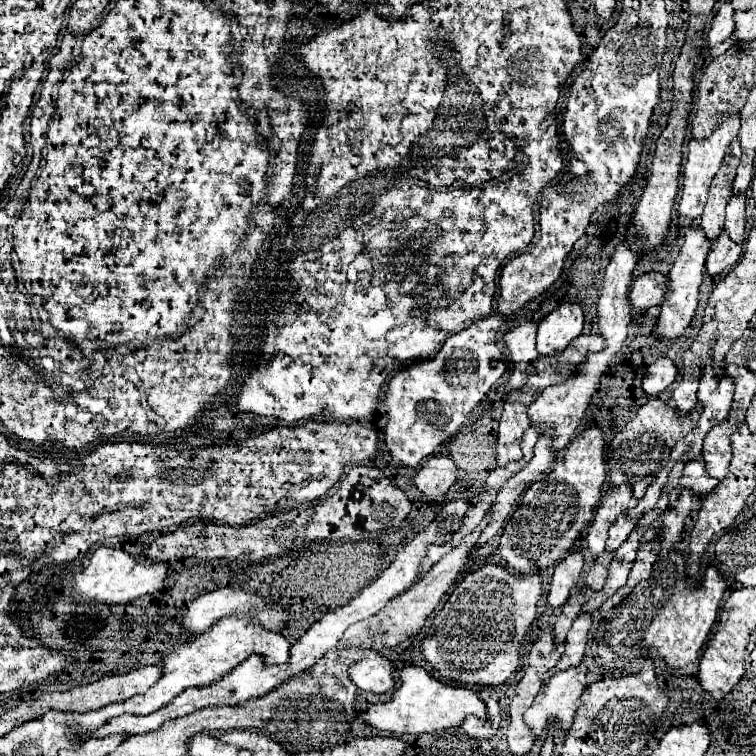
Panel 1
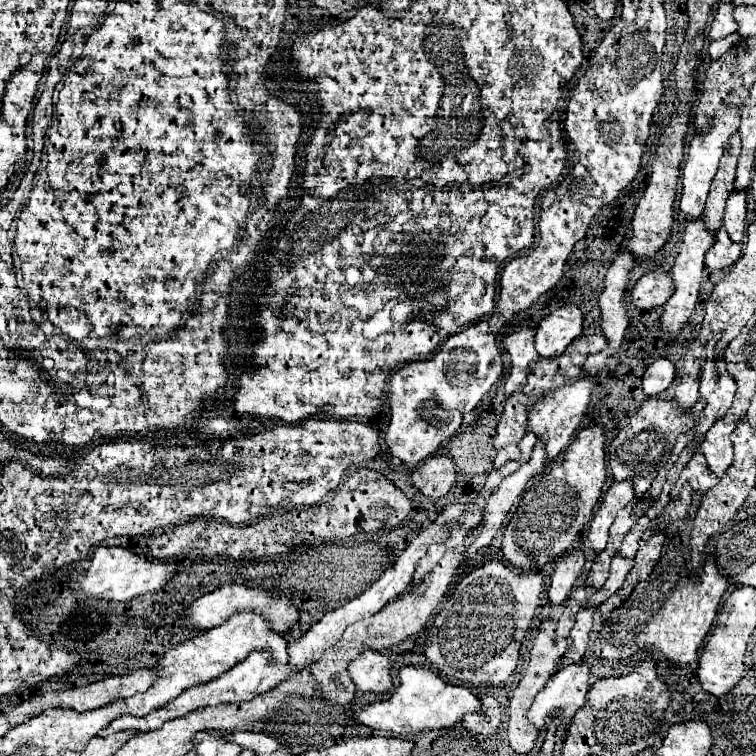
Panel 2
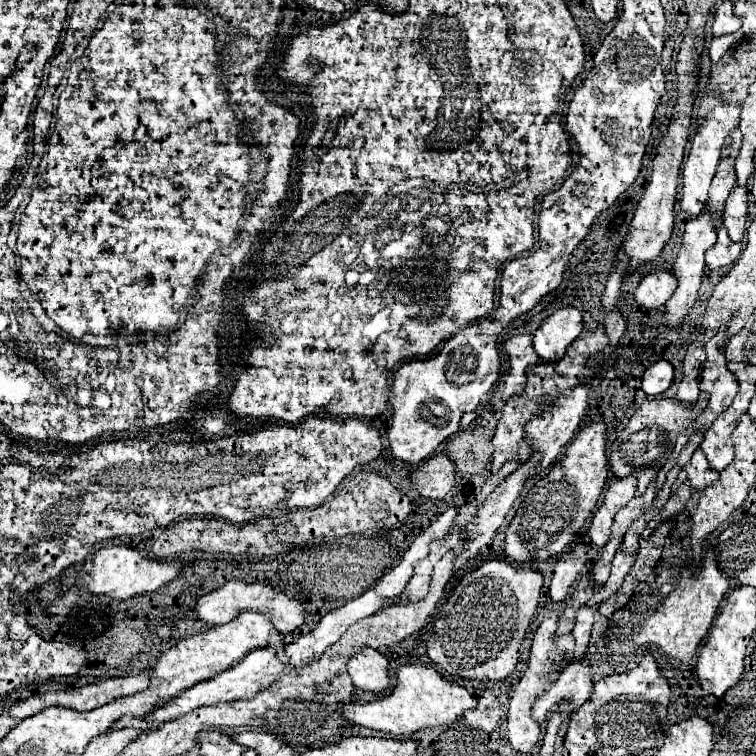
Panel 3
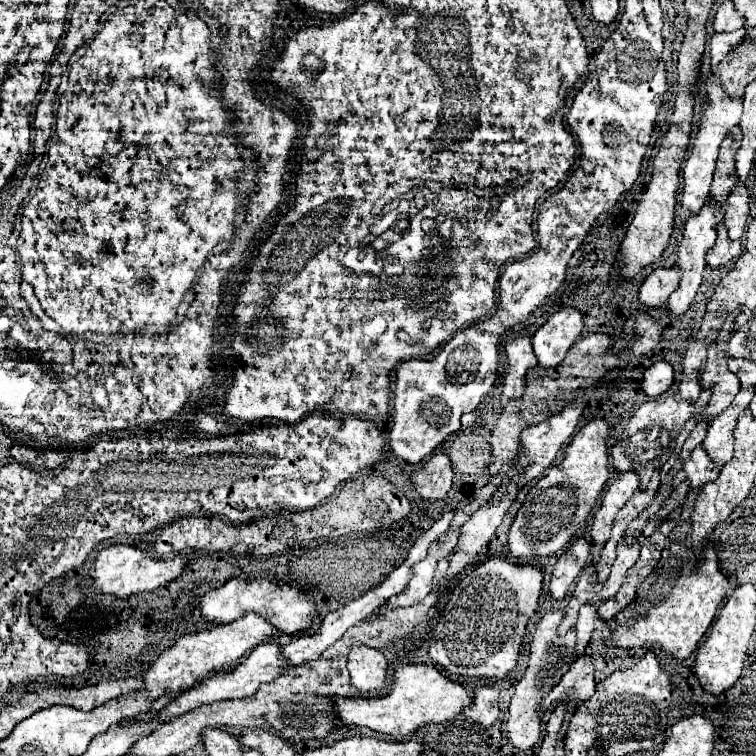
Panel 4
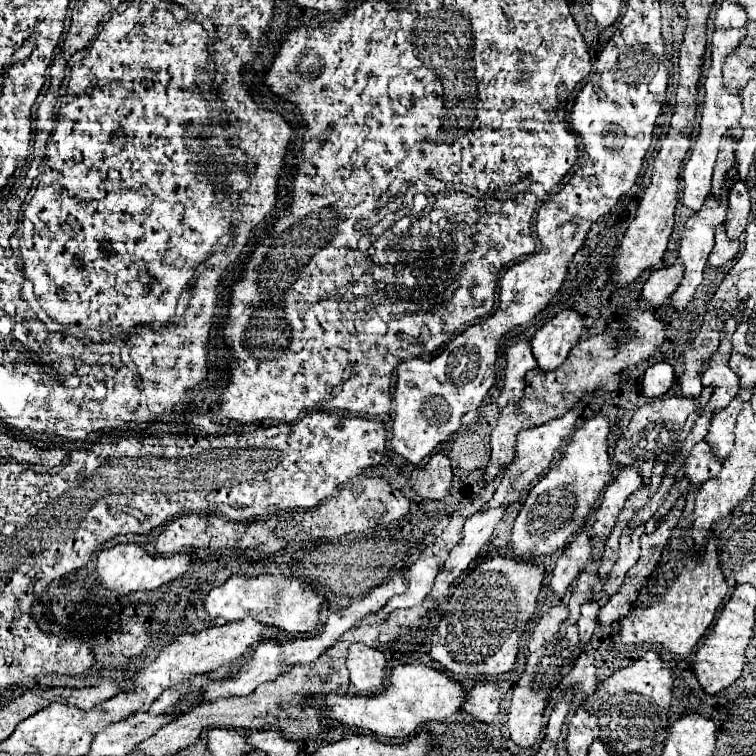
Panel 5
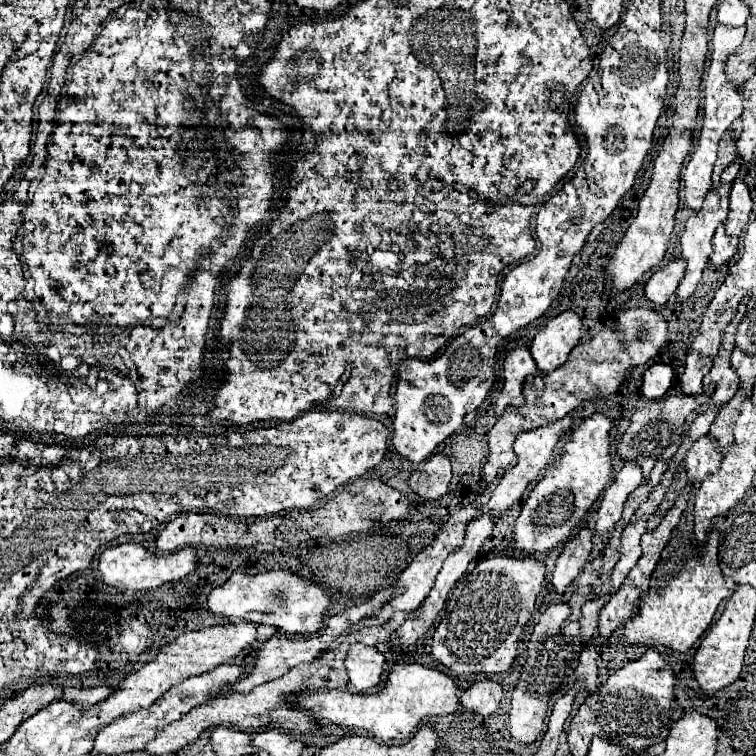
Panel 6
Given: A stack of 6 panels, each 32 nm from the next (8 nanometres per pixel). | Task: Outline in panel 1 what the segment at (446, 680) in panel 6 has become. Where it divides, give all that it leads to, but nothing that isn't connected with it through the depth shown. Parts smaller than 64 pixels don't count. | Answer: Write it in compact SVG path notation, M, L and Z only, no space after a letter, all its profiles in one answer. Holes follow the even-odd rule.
M416 666L404 668L400 678L402 686L394 692L390 702L370 706L364 714L360 714L360 718L372 728L396 734L424 734L456 728L466 720L466 716L476 716L486 722L486 704L480 700L478 692L468 688L446 686L440 680L432 678L424 668Z

